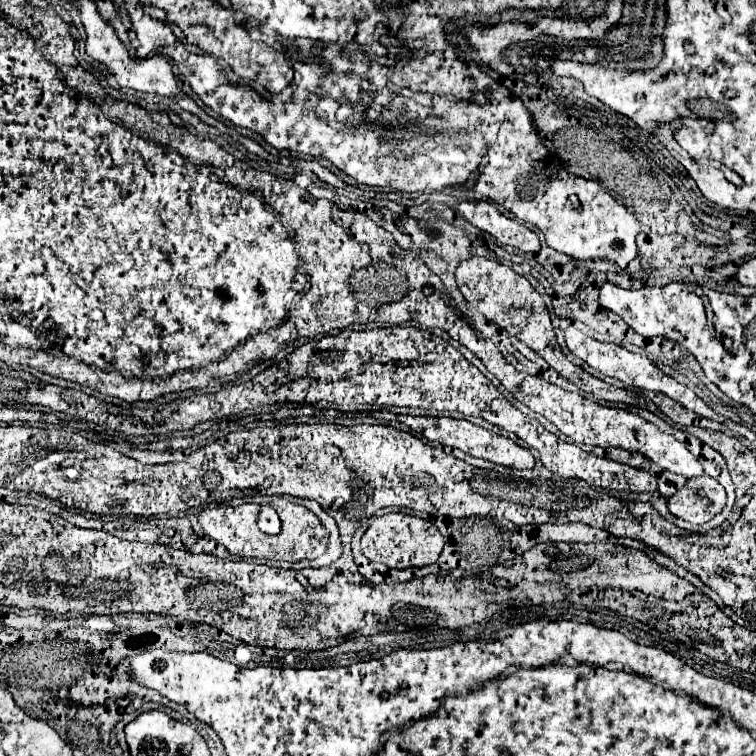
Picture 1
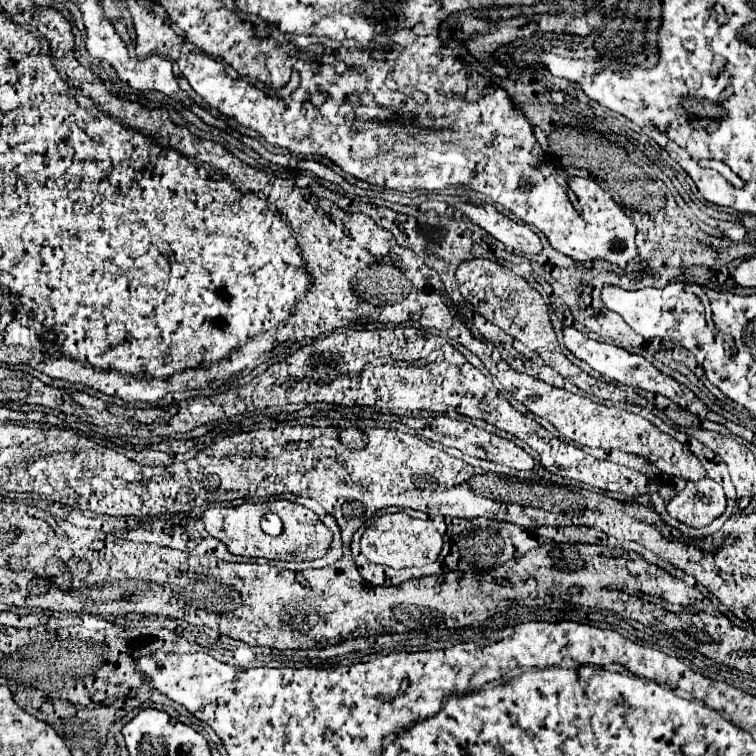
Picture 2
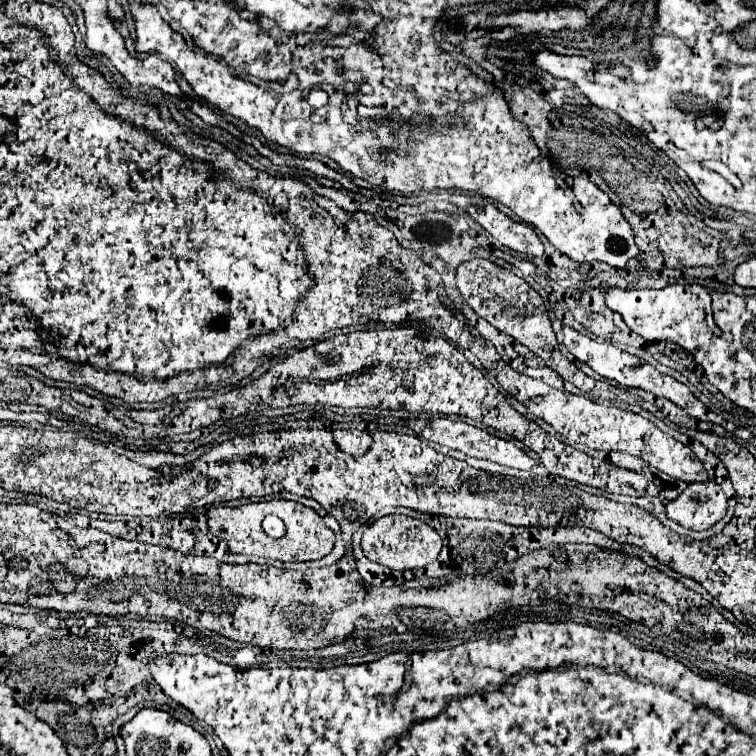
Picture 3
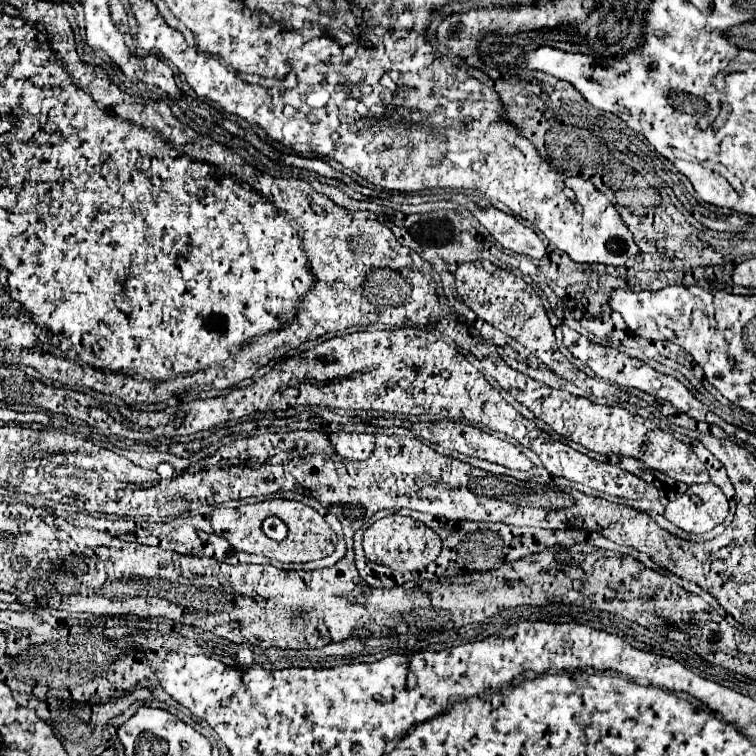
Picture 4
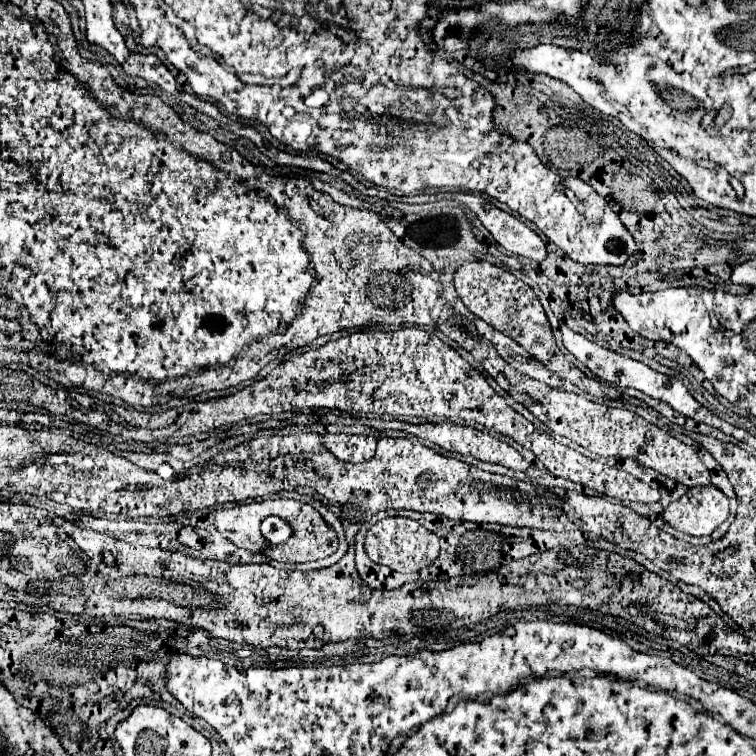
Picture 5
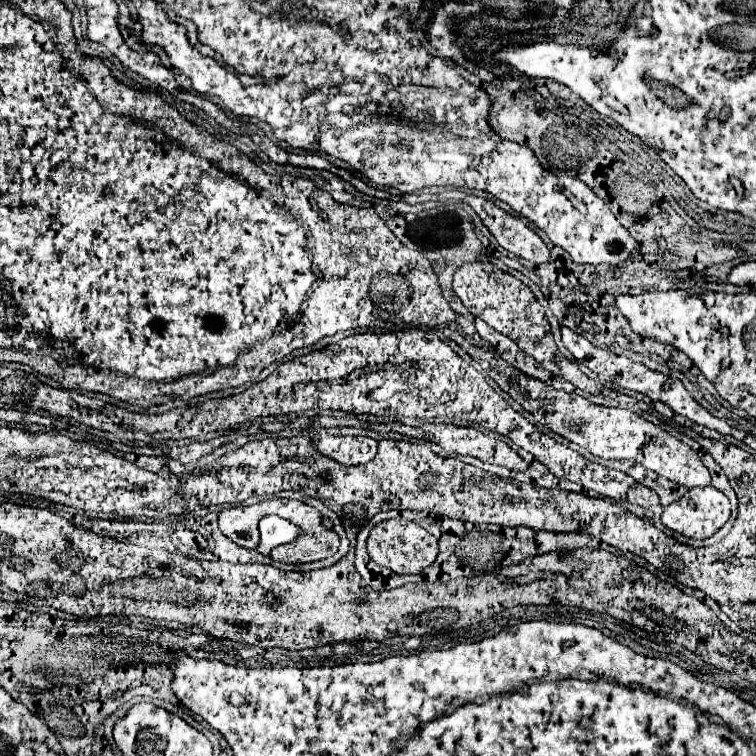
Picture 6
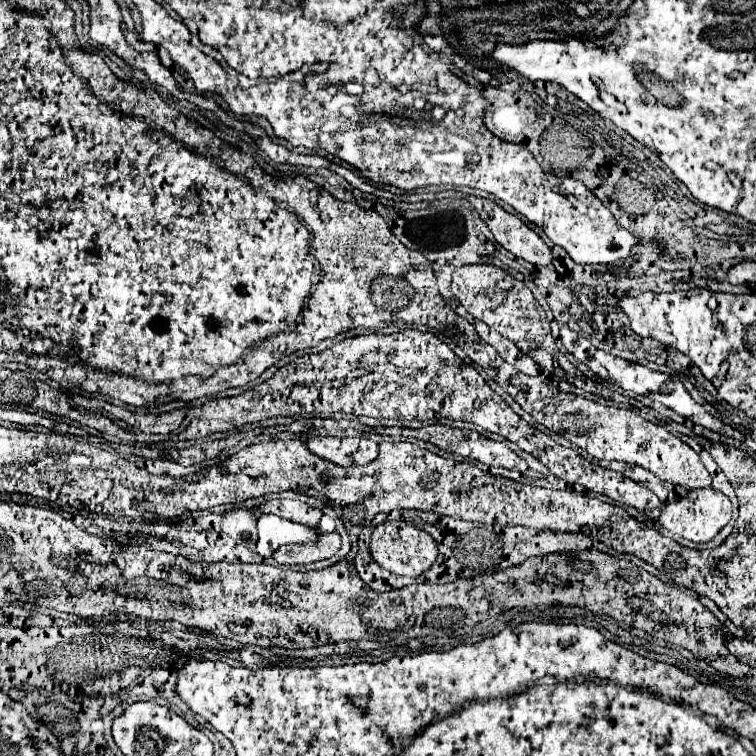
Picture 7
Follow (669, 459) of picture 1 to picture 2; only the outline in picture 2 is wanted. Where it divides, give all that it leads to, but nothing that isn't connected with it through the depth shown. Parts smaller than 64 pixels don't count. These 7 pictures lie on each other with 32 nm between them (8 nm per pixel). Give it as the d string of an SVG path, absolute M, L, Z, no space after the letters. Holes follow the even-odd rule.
M546 384L546 396L542 392L542 394L538 394L538 400L526 402L526 406L532 414L538 414L538 416L546 418L548 422L552 422L556 426L556 430L570 442L590 446L590 448L622 450L622 452L638 454L638 456L646 458L650 464L654 464L658 470L662 470L664 474L670 474L676 478L684 478L684 480L706 478L706 472L704 472L700 460L696 460L696 456L692 456L692 452L686 444L680 444L670 434L664 434L652 422L644 420L638 414L632 414L622 408L614 408L614 406L596 404L580 394L552 388L548 384Z

